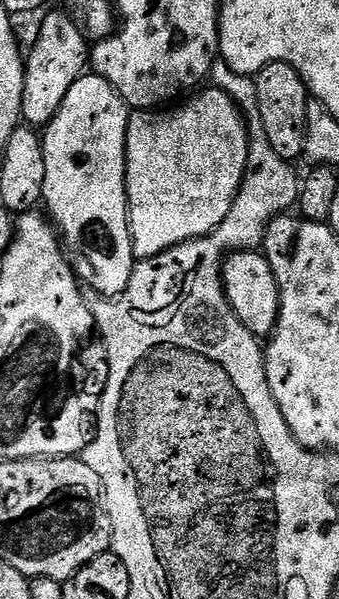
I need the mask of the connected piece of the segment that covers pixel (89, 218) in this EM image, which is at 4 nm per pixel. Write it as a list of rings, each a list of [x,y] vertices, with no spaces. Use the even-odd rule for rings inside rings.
[[[84,74],[72,86],[72,90],[68,90],[60,110],[41,133],[44,150],[42,204],[60,233],[63,245],[70,251],[68,259],[74,266],[75,276],[89,291],[91,288],[94,294],[102,298],[121,296],[132,278],[136,263],[130,237],[130,203],[126,193],[126,135],[131,115],[131,109],[104,77]],[[89,228],[94,228],[90,232],[94,240],[86,240]]]

